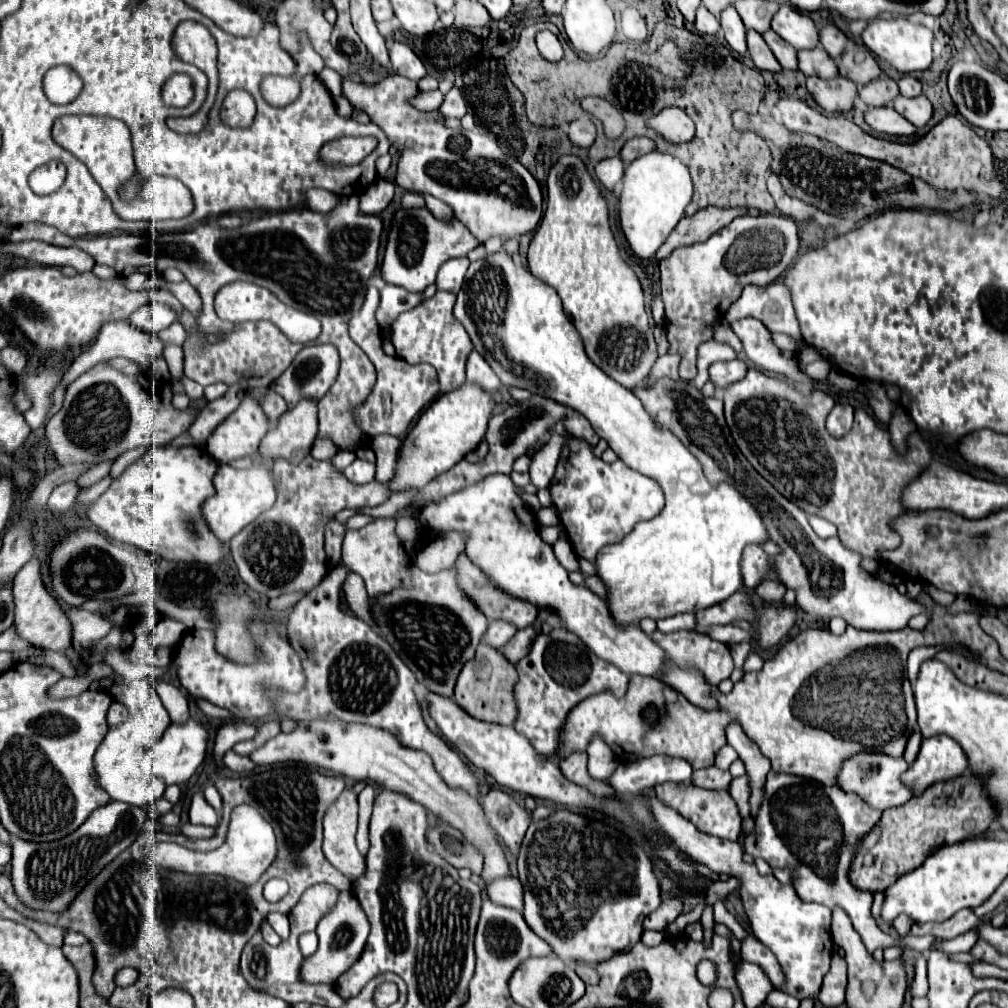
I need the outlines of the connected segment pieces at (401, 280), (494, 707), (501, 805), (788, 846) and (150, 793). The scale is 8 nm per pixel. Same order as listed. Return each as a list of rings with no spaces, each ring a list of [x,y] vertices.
[[[402,208],[392,218],[380,274],[382,280],[388,284],[402,286],[408,292],[422,292],[426,286],[434,284],[440,264],[444,264],[450,258],[466,256],[470,250],[474,250],[480,244],[482,242],[474,238],[468,232],[468,228],[454,218],[446,222],[446,220],[438,220],[428,208],[410,208],[410,210]]]
[[[482,642],[476,650],[476,656],[464,664],[458,676],[458,682],[454,688],[454,702],[476,720],[512,726],[518,718],[518,706],[516,706],[516,694],[514,694],[516,684],[518,684],[516,664],[510,662],[500,650]]]
[[[490,790],[484,796],[484,812],[490,826],[502,836],[504,844],[516,856],[526,828],[532,822],[532,814],[504,790]]]
[[[770,772],[764,784],[764,800],[754,818],[756,826],[744,838],[744,852],[752,858],[764,858],[772,868],[790,868],[794,888],[804,902],[842,908],[850,916],[868,954],[872,954],[876,948],[884,950],[888,946],[896,946],[898,940],[878,928],[870,914],[872,892],[858,890],[850,882],[848,872],[856,856],[858,842],[880,822],[880,816],[882,812],[870,808],[854,792],[836,788],[834,806],[824,784],[794,774]]]
[[[152,690],[150,698],[148,698],[148,704],[144,708],[130,714],[122,724],[110,728],[110,732],[104,736],[100,748],[96,750],[94,762],[96,762],[98,782],[110,794],[112,800],[128,802],[128,804],[134,804],[134,806],[146,806],[146,804],[154,804],[160,796],[164,796],[166,784],[162,784],[160,778],[142,772],[140,764],[142,764],[142,758],[144,758],[144,752],[146,752],[144,738],[158,740],[162,736],[162,732],[170,726],[170,722],[172,722],[170,714],[162,706],[160,696]]]

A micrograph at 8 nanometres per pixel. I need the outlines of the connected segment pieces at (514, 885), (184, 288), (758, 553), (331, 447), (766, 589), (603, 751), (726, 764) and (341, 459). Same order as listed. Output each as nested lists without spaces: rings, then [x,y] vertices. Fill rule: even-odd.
[[[504,876],[504,878],[492,880],[488,884],[488,898],[500,906],[514,908],[520,912],[524,910],[524,892],[516,876]]]
[[[182,280],[178,284],[168,284],[168,290],[196,316],[196,312],[200,308],[200,296],[198,296],[196,288],[188,280]]]
[[[760,546],[746,548],[742,558],[742,576],[744,576],[744,588],[754,590],[758,588],[772,572],[772,564],[766,562],[766,552]]]
[[[320,436],[312,450],[310,450],[310,456],[314,456],[316,460],[330,460],[330,456],[334,456],[334,452],[338,452],[340,448],[328,438],[328,436]]]
[[[770,580],[770,584],[762,584],[762,588],[758,588],[758,596],[762,596],[765,602],[779,602],[784,598],[786,586],[778,580]]]
[[[594,736],[588,744],[588,768],[594,780],[608,780],[616,770],[616,760],[612,748],[602,740],[602,736]]]
[[[722,746],[720,748],[720,752],[718,752],[718,756],[716,756],[716,766],[718,768],[722,768],[722,770],[728,770],[730,768],[730,764],[734,762],[738,758],[738,754],[736,754],[736,750],[732,748],[732,746]]]
[[[340,450],[334,458],[332,458],[332,462],[334,462],[334,466],[336,468],[340,468],[340,470],[344,470],[350,462],[354,462],[356,460],[356,454],[352,452],[352,450]]]

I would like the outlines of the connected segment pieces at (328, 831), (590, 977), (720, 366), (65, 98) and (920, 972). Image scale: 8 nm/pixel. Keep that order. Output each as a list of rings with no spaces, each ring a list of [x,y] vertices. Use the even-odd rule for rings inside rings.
[[[344,788],[342,794],[330,804],[323,819],[323,843],[324,856],[332,866],[336,866],[344,876],[350,878],[354,884],[358,878],[362,878],[366,871],[364,857],[358,852],[354,834],[356,834],[356,822],[358,822],[358,794],[352,788]]]
[[[574,962],[574,970],[576,974],[586,982],[586,984],[598,984],[598,974],[594,970],[594,966],[586,964],[586,962]]]
[[[730,360],[730,362],[714,362],[710,366],[710,380],[716,384],[716,388],[724,388],[726,384],[742,380],[746,376],[746,364],[742,360]]]
[[[66,66],[52,68],[44,76],[44,93],[54,104],[73,102],[82,90],[82,80]]]
[[[918,954],[918,958],[914,960],[914,980],[910,982],[910,994],[916,996],[924,996],[928,988],[928,980],[926,980],[926,958],[922,954]]]

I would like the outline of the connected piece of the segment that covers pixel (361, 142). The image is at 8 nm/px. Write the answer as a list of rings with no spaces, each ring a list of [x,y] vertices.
[[[374,136],[342,137],[324,145],[320,150],[320,160],[334,166],[360,164],[376,148]]]

